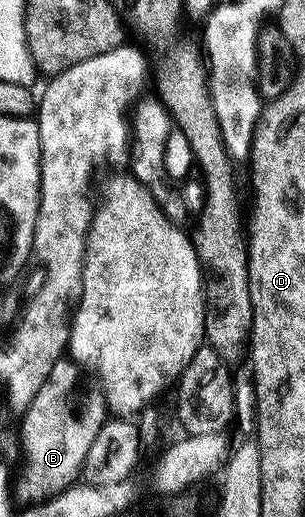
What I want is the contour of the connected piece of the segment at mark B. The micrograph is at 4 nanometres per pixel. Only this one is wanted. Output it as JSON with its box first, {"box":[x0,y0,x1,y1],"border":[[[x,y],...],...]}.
{"box":[19,356,107,496],"border":[[[62,356],[19,418],[21,450],[29,465],[29,482],[35,493],[45,494],[41,496],[60,494],[78,481],[87,448],[97,442],[99,428],[107,421],[104,393],[97,388],[85,390],[81,373],[82,367],[72,357]]]}

